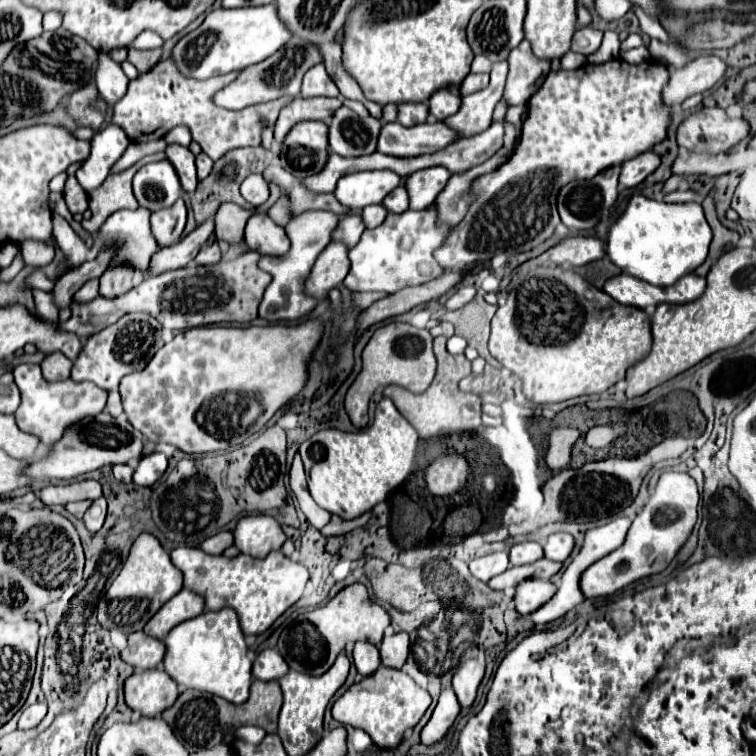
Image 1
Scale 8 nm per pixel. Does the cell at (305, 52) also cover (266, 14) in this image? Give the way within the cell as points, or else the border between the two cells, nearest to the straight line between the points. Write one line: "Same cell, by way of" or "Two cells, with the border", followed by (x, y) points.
Two cells, with the border (241, 71), (251, 65), (255, 65), (255, 63), (266, 61), (271, 55), (279, 52), (279, 49), (282, 49), (294, 36)

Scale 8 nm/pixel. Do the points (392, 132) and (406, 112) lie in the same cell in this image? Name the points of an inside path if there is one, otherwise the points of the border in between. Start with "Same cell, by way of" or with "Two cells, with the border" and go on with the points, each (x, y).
Two cells, with the border (396, 120), (401, 125), (403, 125), (403, 127), (413, 127), (413, 125), (428, 122), (430, 120)

